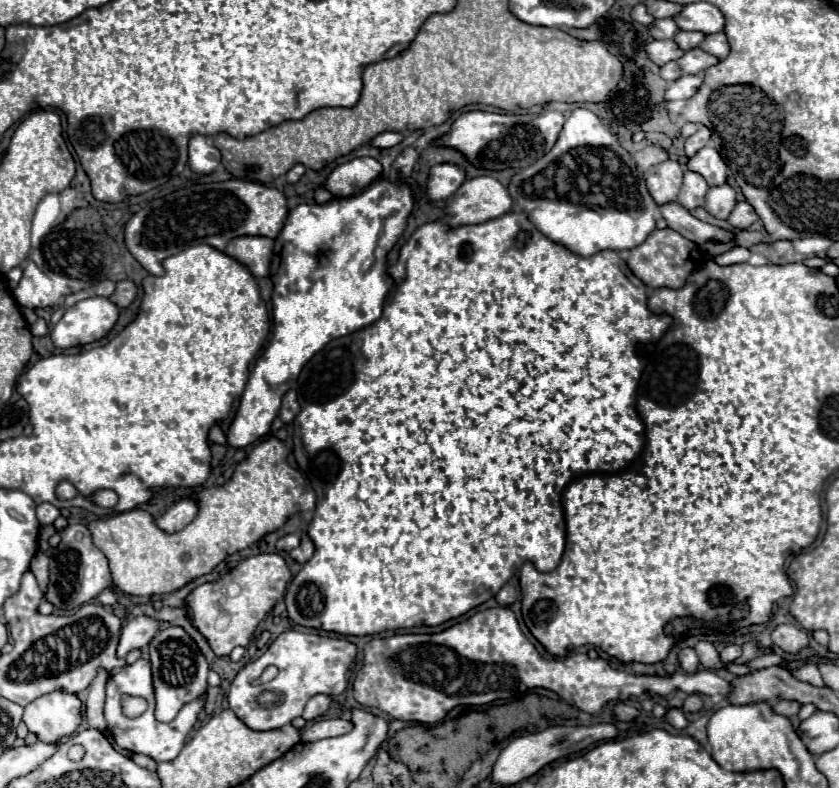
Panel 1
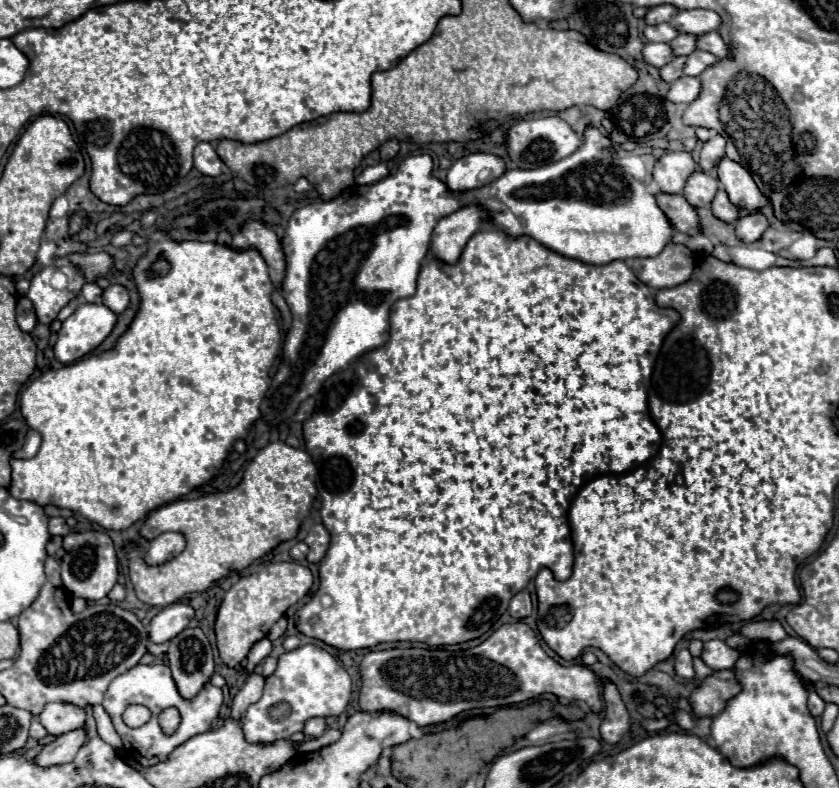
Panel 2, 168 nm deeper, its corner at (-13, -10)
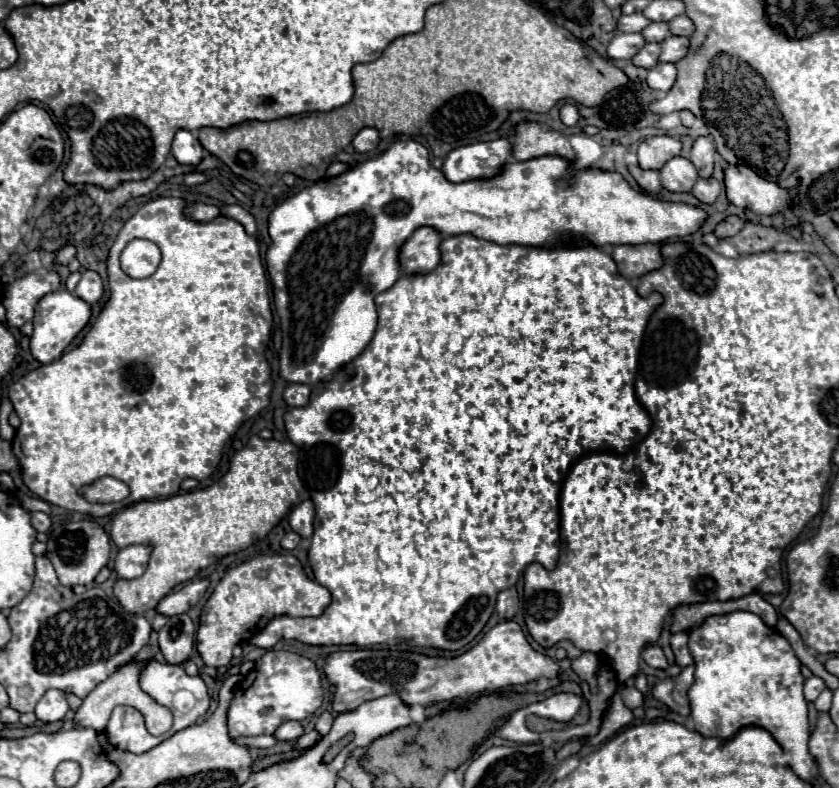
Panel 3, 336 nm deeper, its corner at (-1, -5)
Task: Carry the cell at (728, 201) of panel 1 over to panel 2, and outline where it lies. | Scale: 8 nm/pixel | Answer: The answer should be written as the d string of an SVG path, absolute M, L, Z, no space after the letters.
M722 188L718 190L716 200L712 200L712 214L716 218L720 218L722 222L728 222L728 224L734 224L740 218L740 210L728 200L728 196Z

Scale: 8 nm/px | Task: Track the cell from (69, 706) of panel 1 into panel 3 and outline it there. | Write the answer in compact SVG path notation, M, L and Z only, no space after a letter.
M48 689L36 705L36 717L44 723L60 721L64 719L66 713L68 713L68 701L66 701L66 693L60 689Z

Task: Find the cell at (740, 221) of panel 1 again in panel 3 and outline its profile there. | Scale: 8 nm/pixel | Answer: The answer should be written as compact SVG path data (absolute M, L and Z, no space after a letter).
M730 215L730 217L726 217L722 223L718 223L714 235L716 235L718 239L728 239L728 237L732 237L734 233L738 233L742 227L744 227L744 221L742 221L740 217L736 217L736 215Z

